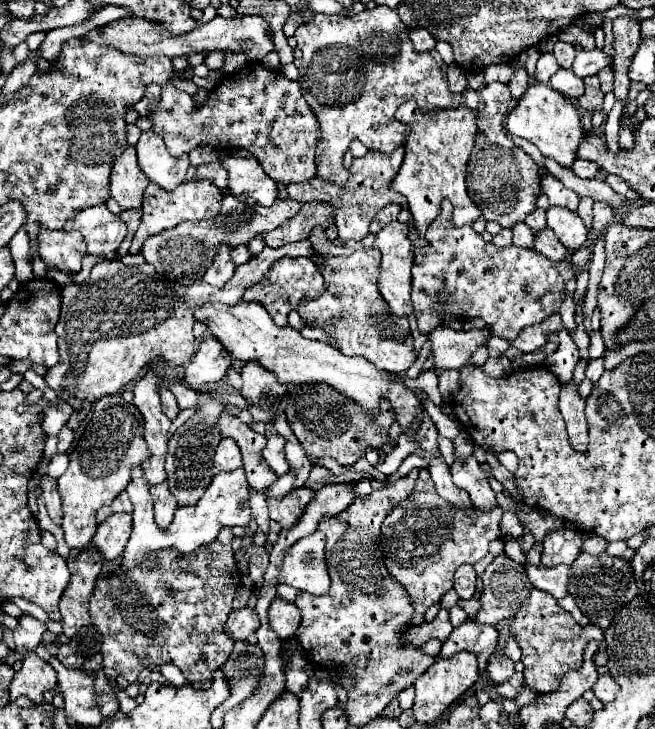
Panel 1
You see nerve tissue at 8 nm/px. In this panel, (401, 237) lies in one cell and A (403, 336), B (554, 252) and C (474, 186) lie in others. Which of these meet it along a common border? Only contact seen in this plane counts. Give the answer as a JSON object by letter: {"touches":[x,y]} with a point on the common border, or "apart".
{"A":{"touches":[379,289]},"B":"apart","C":"apart"}

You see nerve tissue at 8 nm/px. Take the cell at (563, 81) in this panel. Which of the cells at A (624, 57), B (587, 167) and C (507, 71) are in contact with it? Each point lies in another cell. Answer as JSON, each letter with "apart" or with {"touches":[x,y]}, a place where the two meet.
{"A":"apart","B":"apart","C":"apart"}

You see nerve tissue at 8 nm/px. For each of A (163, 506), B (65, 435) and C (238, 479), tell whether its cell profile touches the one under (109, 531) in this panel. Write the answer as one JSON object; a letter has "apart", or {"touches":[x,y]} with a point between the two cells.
{"A":"apart","B":"apart","C":{"touches":[129,537]}}

